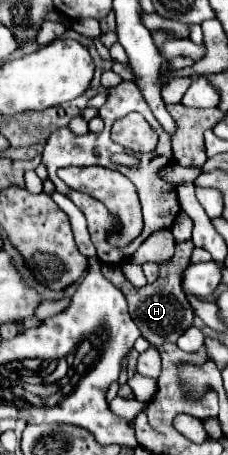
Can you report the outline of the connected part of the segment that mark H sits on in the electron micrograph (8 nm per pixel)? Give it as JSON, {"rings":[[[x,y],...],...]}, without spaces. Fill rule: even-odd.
{"rings":[[[185,241],[185,243],[177,243],[175,247],[175,255],[171,261],[159,265],[161,267],[161,279],[153,285],[147,285],[147,287],[133,287],[125,275],[121,273],[121,267],[119,265],[103,265],[103,275],[117,287],[125,293],[127,297],[127,303],[129,303],[129,313],[133,317],[133,321],[137,323],[139,331],[141,331],[141,337],[145,337],[153,347],[161,347],[165,341],[169,343],[175,343],[179,339],[179,335],[183,335],[183,331],[187,331],[191,325],[193,325],[193,309],[181,289],[181,275],[179,271],[185,269],[189,265],[189,257],[193,253],[195,245],[191,241]]]}

